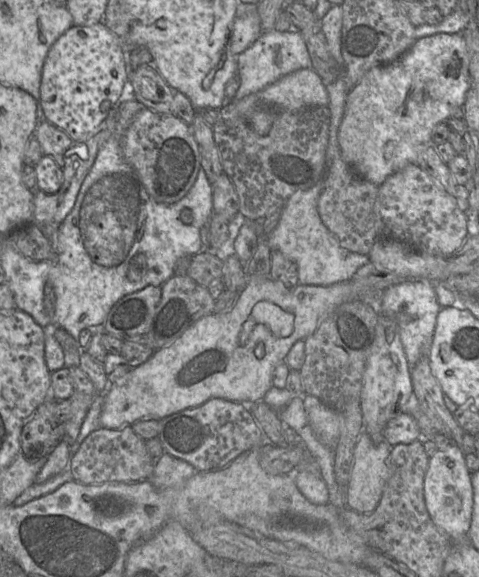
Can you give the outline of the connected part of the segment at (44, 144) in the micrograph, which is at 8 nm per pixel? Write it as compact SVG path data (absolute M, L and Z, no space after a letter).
M47 120L38 121L33 137L40 144L43 156L52 157L63 167L64 155L74 142L71 137Z

